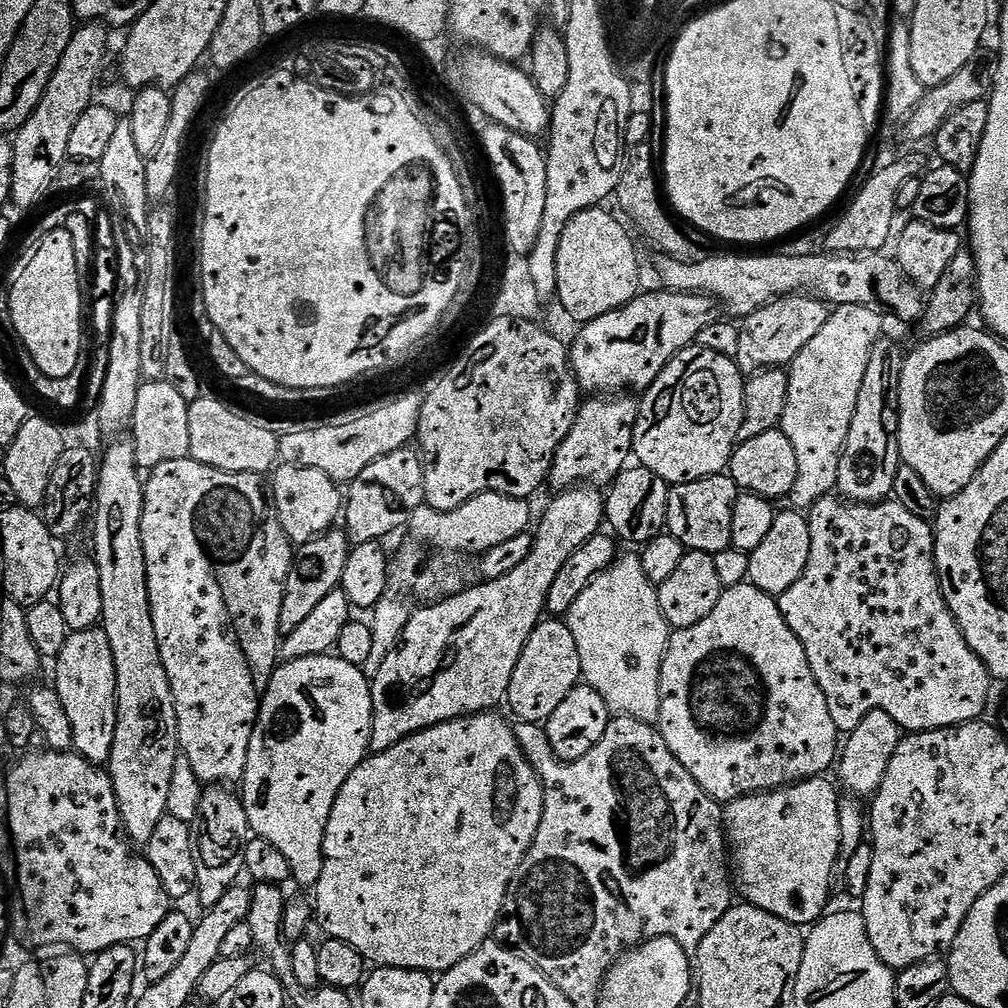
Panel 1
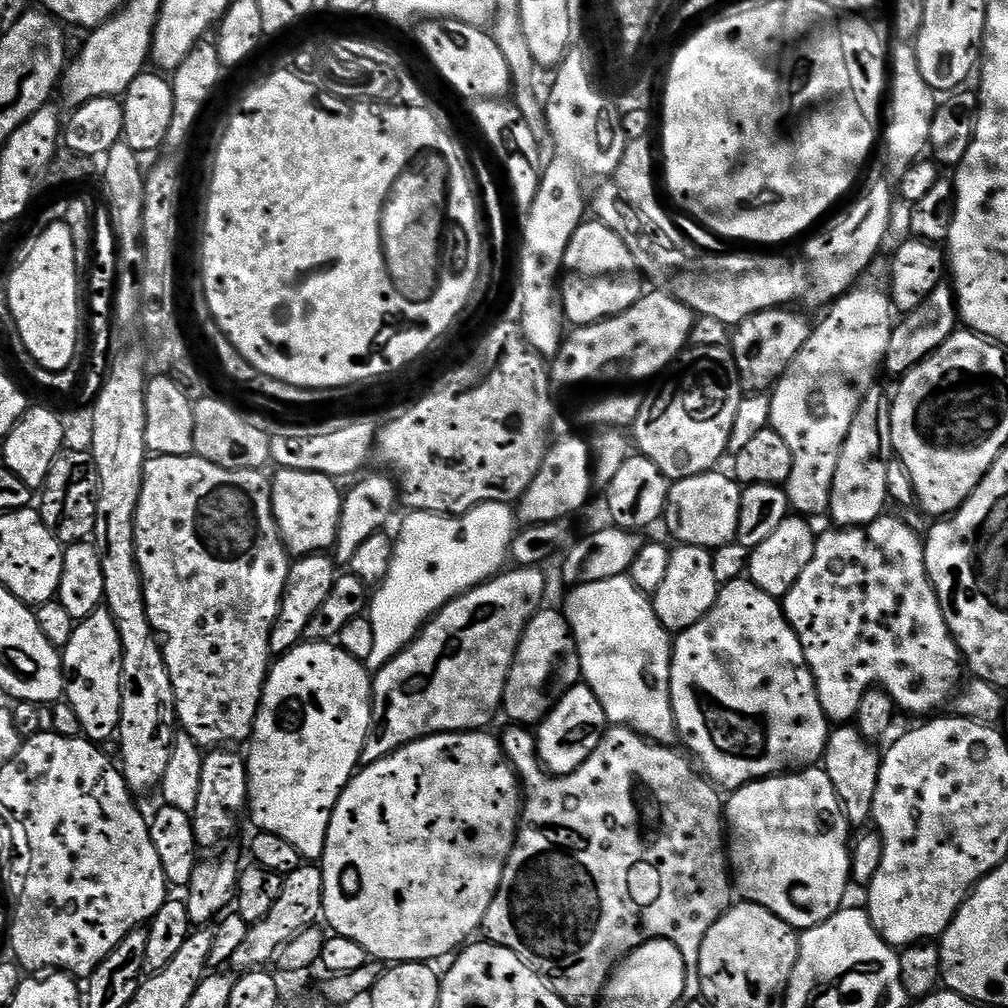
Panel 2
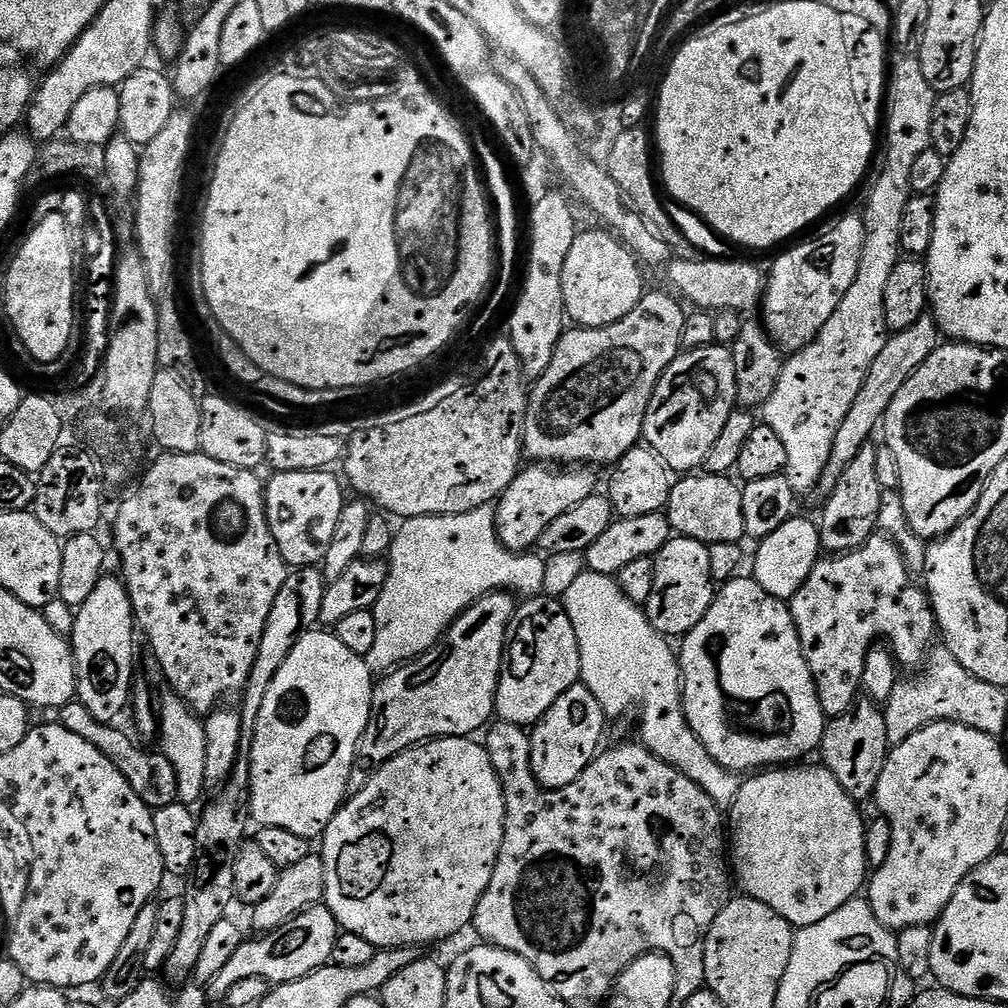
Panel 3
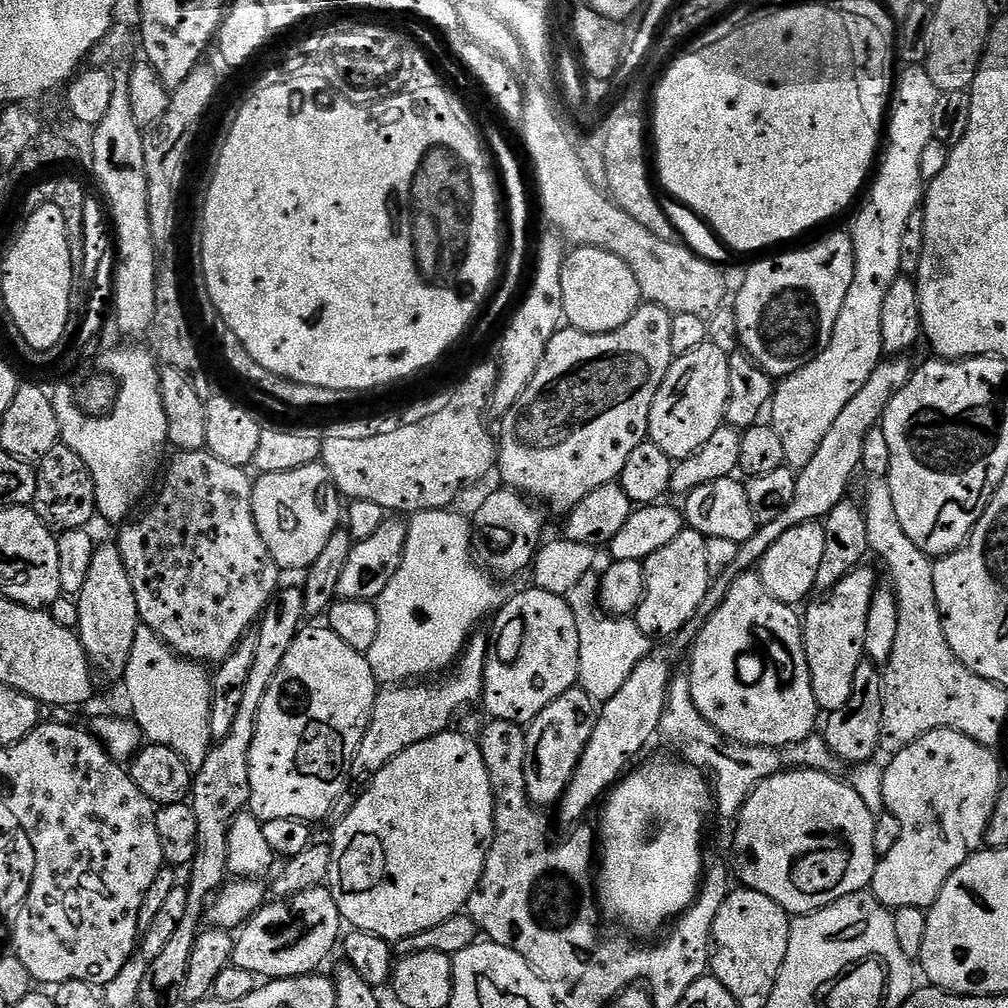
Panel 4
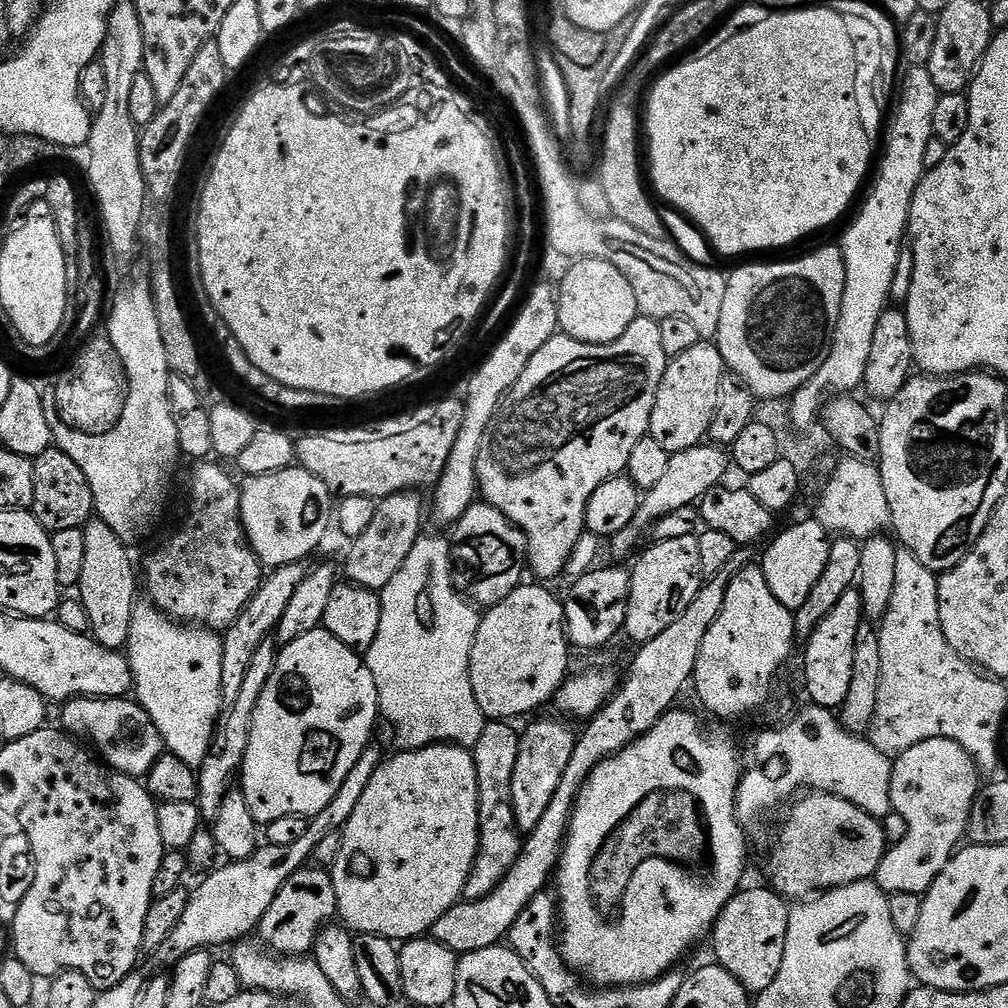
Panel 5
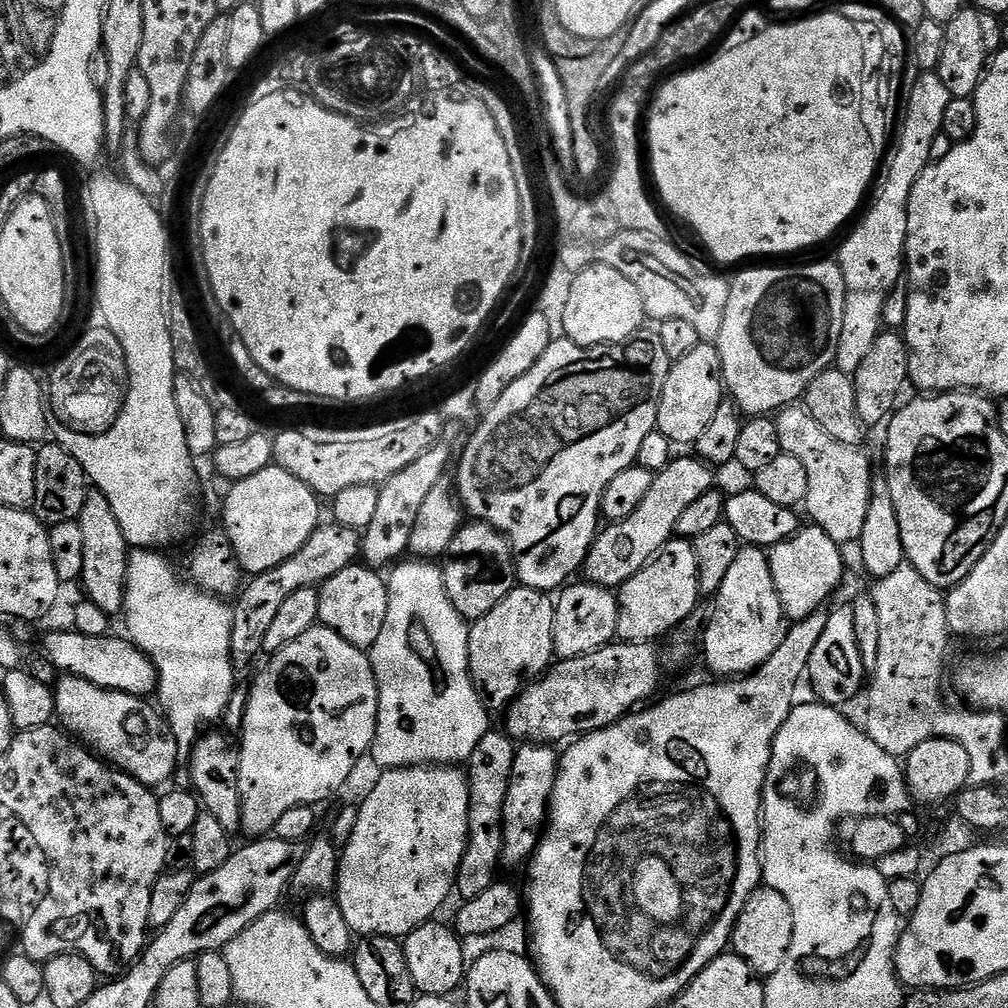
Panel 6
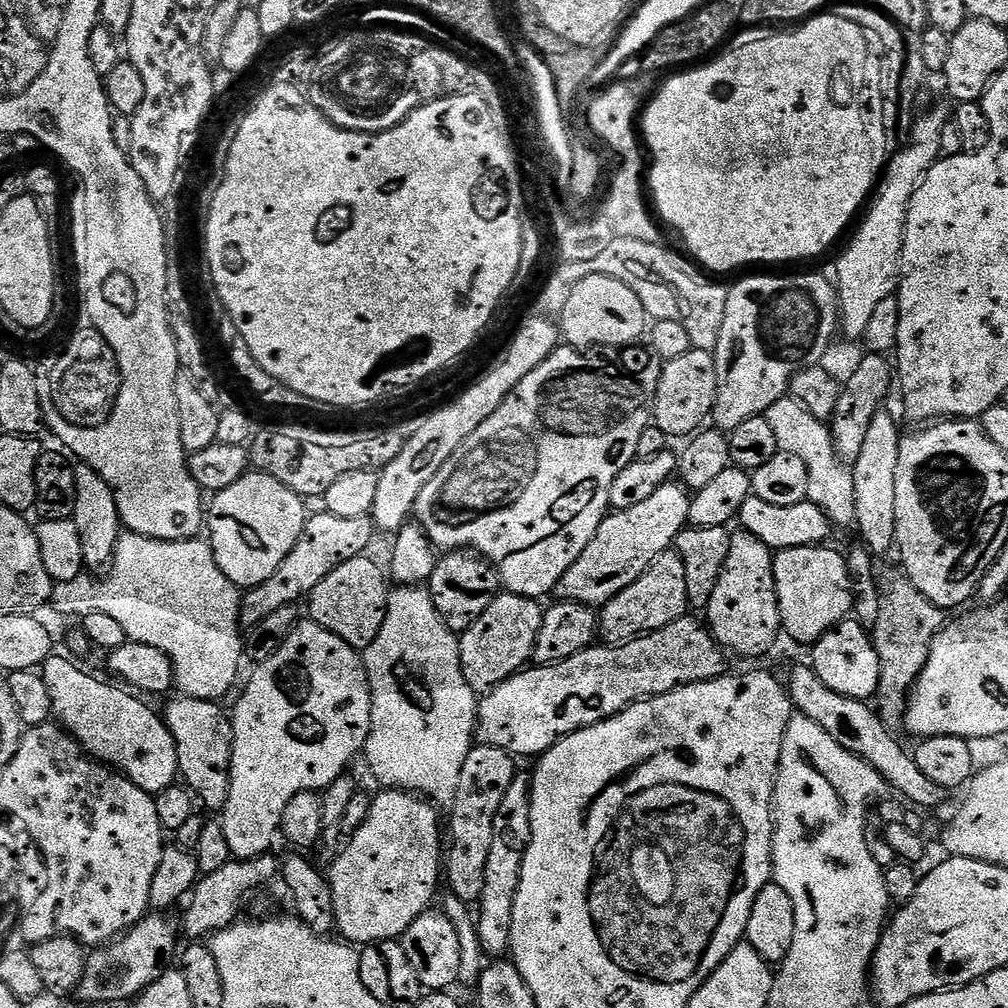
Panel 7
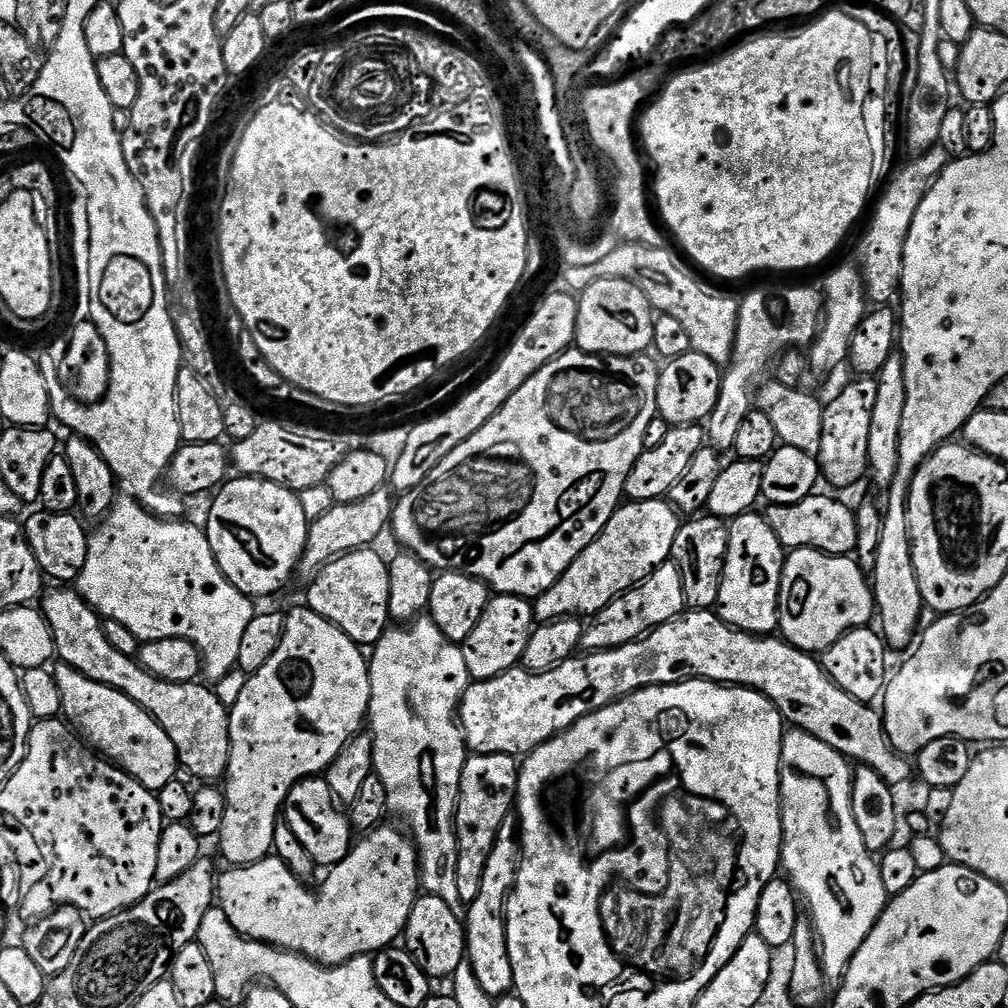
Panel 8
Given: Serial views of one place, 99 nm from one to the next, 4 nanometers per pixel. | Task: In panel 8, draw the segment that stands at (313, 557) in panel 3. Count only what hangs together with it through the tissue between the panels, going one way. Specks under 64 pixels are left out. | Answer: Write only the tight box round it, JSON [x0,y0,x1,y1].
[206,478,310,598]

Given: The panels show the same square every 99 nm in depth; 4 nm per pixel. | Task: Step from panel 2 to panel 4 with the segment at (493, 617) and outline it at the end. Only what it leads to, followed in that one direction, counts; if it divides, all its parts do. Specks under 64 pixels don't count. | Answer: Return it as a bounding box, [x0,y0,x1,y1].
[352,635,488,778]

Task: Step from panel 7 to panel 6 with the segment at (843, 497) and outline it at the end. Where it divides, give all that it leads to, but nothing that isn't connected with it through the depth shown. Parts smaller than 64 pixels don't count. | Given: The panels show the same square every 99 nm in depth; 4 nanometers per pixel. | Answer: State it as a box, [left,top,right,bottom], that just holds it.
[775,406,872,546]

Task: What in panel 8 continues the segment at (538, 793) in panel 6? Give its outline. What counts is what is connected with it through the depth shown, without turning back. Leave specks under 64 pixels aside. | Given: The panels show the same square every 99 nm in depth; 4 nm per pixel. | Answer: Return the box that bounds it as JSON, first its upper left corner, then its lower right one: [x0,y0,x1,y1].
[464,818,520,998]

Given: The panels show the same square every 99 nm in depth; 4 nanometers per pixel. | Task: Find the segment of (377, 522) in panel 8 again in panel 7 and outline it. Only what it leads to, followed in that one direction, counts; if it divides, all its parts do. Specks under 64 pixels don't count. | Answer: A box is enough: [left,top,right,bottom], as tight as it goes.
[240,510,378,630]

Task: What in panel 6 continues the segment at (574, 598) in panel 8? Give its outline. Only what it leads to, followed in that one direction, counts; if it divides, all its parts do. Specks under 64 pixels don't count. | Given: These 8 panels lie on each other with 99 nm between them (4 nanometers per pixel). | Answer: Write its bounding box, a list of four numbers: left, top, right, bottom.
[583,455,713,590]

